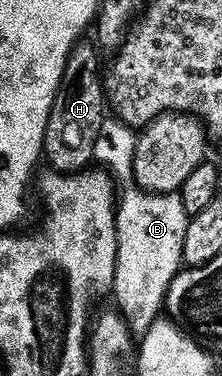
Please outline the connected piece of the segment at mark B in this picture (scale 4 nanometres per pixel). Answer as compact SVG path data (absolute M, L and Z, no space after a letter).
M106 117L94 141L93 160L108 172L118 188L115 225L116 263L115 279L111 290L112 298L114 297L116 301L114 305L117 312L126 320L133 336L141 337L147 333L153 321L159 318L169 283L181 270L182 244L183 238L186 237L186 225L190 216L186 213L185 206L182 205L181 197L177 192L148 192L137 185L133 177L136 136L135 130L119 119Z

